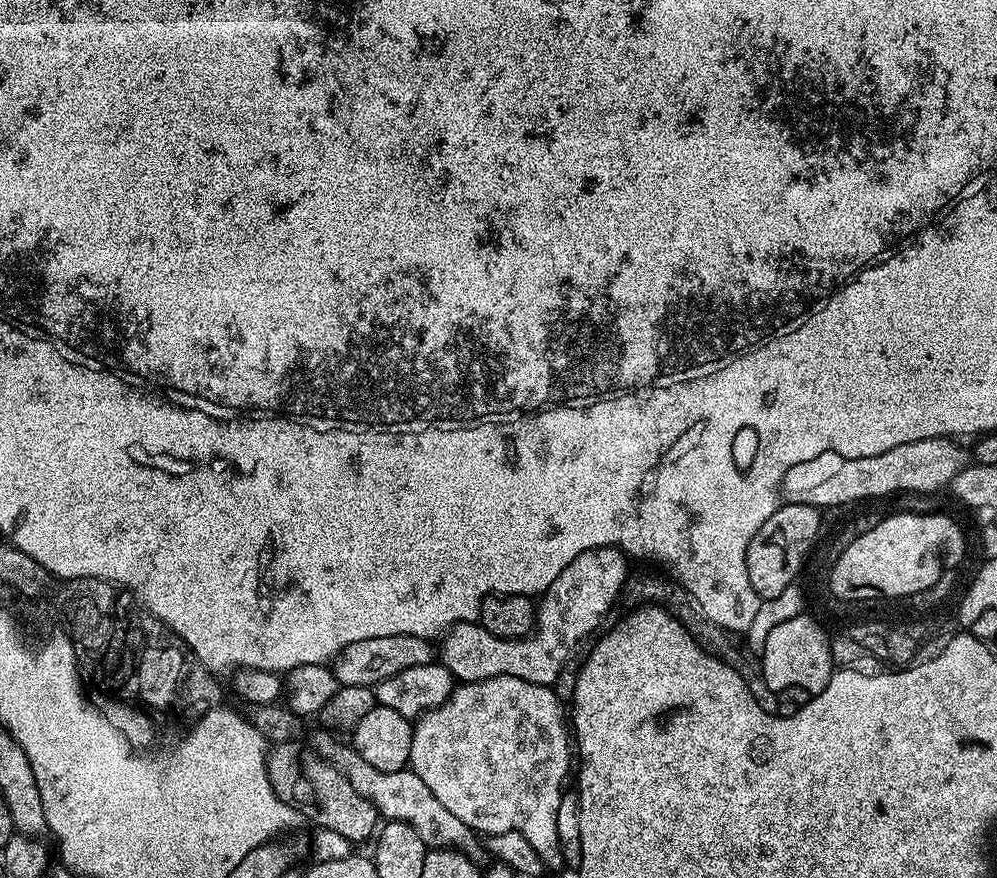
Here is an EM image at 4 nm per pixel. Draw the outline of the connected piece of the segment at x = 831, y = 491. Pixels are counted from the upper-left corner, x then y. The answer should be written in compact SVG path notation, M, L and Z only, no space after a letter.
M935 436L929 440L894 446L894 450L886 450L886 454L874 454L874 458L846 458L833 452L818 454L818 458L798 462L798 466L790 466L790 470L786 470L782 481L783 499L789 504L805 504L827 510L852 504L855 500L868 500L871 496L888 496L891 492L936 492L939 488L947 489L953 478L966 466L966 452L956 444L959 443L955 439Z

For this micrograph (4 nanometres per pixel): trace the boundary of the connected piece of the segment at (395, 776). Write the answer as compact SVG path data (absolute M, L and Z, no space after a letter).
M316 732L312 736L312 741L310 741L312 751L342 772L350 782L350 786L354 786L354 790L358 790L358 794L362 794L370 800L376 807L377 813L385 821L397 820L414 826L414 830L418 830L418 838L422 838L422 842L429 849L454 848L456 851L464 853L465 856L479 857L478 854L479 852L481 854L482 848L479 843L476 845L477 833L468 828L466 822L454 818L454 814L450 814L450 810L446 810L446 806L442 806L438 802L438 798L434 798L430 786L426 786L426 782L422 782L422 778L418 778L416 772L377 770L375 766L370 766L370 762L366 762L356 753L355 747L347 746L348 748L346 748L331 740L329 733L320 732Z

